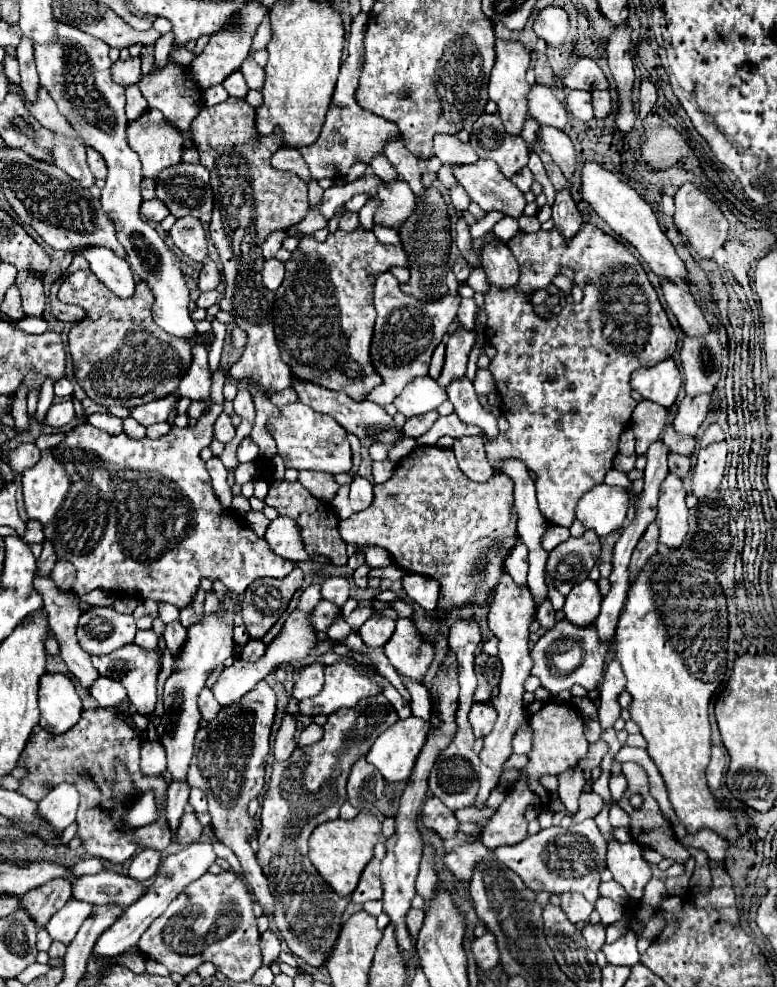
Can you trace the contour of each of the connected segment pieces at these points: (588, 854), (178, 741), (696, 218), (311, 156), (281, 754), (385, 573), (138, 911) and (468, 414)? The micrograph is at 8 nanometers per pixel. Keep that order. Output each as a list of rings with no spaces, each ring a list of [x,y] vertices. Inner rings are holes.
[[[585,820],[569,828],[561,826],[545,828],[539,834],[529,836],[515,846],[499,846],[495,850],[485,848],[481,842],[461,844],[455,846],[445,856],[445,864],[459,880],[469,880],[473,874],[473,866],[477,866],[477,862],[485,858],[495,858],[503,862],[507,868],[511,868],[515,874],[519,874],[525,886],[533,892],[549,892],[549,894],[579,892],[595,905],[601,884],[599,870],[605,870],[605,854],[607,854],[607,842],[599,832],[595,820]]]
[[[231,590],[225,592],[225,598],[221,600],[221,608],[211,614],[197,614],[197,622],[193,622],[187,628],[187,642],[179,654],[173,656],[173,672],[165,680],[163,686],[163,704],[165,712],[161,716],[161,724],[155,728],[159,742],[163,744],[167,752],[167,770],[171,772],[171,778],[177,782],[187,780],[189,762],[193,756],[193,740],[199,730],[201,712],[197,708],[197,696],[205,688],[205,682],[209,674],[215,670],[215,666],[223,664],[227,658],[233,656],[233,616],[237,608],[237,594]]]
[[[685,182],[677,194],[675,194],[675,216],[673,216],[675,228],[687,238],[687,242],[695,248],[695,252],[703,258],[713,258],[715,248],[723,246],[723,242],[727,240],[727,232],[729,232],[729,220],[725,218],[725,214],[719,210],[719,206],[707,198],[705,192],[701,192],[695,184]]]
[[[361,12],[357,18],[353,18],[353,24],[351,24],[351,34],[349,34],[349,44],[347,44],[347,58],[341,64],[339,80],[337,80],[337,86],[335,86],[335,94],[333,94],[327,118],[325,118],[325,124],[323,124],[321,136],[317,138],[317,142],[299,148],[305,164],[311,170],[311,176],[315,180],[321,180],[321,178],[335,180],[335,176],[345,178],[355,162],[369,164],[377,154],[383,154],[385,146],[389,144],[389,138],[399,138],[401,136],[395,122],[389,122],[385,118],[377,118],[375,114],[369,114],[367,110],[359,108],[357,102],[355,102],[355,92],[359,86],[361,66],[363,66],[363,56],[365,56],[365,52],[363,52],[365,50],[363,48],[365,26],[367,26],[367,14]]]
[[[285,714],[281,728],[275,736],[273,742],[273,754],[279,760],[287,760],[291,756],[291,752],[295,750],[297,742],[295,742],[295,732],[297,732],[297,714]]]
[[[391,564],[391,566],[385,568],[375,568],[371,569],[368,578],[379,577],[379,578],[387,578],[390,580],[400,580],[404,575],[405,571],[401,570],[397,565]]]
[[[195,842],[195,844],[189,844],[187,848],[183,848],[181,852],[177,854],[171,854],[171,856],[165,856],[159,870],[157,870],[157,878],[155,882],[149,886],[147,894],[141,896],[133,906],[129,906],[121,918],[117,918],[117,922],[107,928],[101,938],[97,940],[95,948],[93,948],[93,954],[95,956],[117,956],[133,946],[137,946],[141,934],[151,926],[151,922],[161,916],[165,912],[165,908],[169,906],[171,900],[177,898],[177,894],[181,894],[181,890],[191,884],[193,880],[201,878],[209,866],[215,862],[215,852],[213,852],[213,846],[209,842]]]
[[[465,376],[465,378],[457,378],[457,382],[451,382],[447,388],[447,396],[451,400],[451,404],[455,406],[455,414],[469,424],[479,426],[481,430],[485,430],[487,438],[497,438],[499,428],[497,428],[497,418],[493,414],[489,414],[481,404],[479,398],[473,390],[473,382]]]

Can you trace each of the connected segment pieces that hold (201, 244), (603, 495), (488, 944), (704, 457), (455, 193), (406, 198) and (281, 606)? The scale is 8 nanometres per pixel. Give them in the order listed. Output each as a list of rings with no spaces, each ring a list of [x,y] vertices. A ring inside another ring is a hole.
[[[185,216],[185,218],[177,220],[173,224],[173,228],[169,230],[169,236],[171,236],[173,244],[181,252],[185,252],[191,260],[203,262],[207,258],[207,236],[205,236],[205,230],[203,230],[199,218]]]
[[[599,484],[591,488],[577,504],[577,518],[585,528],[607,536],[613,530],[623,528],[629,510],[629,496],[619,486]]]
[[[489,932],[473,942],[473,952],[475,952],[477,966],[479,966],[481,970],[489,970],[489,968],[493,968],[495,964],[499,964],[497,940],[495,940],[493,934],[489,934]]]
[[[715,442],[699,450],[697,464],[691,476],[693,494],[697,498],[705,498],[713,490],[717,490],[723,478],[723,472],[725,472],[725,464],[727,464],[727,444],[725,442]]]
[[[455,184],[453,188],[449,188],[449,194],[451,194],[451,202],[453,202],[453,206],[457,210],[465,210],[469,206],[469,202],[471,202],[469,194],[465,194],[465,188],[461,184]]]
[[[393,182],[389,186],[381,186],[377,192],[377,198],[381,200],[379,210],[375,212],[375,224],[387,226],[387,228],[401,228],[401,222],[409,218],[415,210],[415,196],[405,186],[405,182]]]
[[[295,568],[285,578],[259,578],[257,582],[249,584],[243,594],[241,614],[247,626],[247,632],[253,640],[261,640],[267,630],[281,618],[287,610],[287,604],[295,590],[303,586],[303,572]]]

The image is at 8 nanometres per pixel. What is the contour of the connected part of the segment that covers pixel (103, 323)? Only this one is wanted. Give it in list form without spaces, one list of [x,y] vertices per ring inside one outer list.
[[[77,270],[63,280],[59,300],[77,304],[87,312],[81,322],[73,324],[67,344],[75,378],[95,404],[135,408],[177,392],[193,360],[189,342],[165,334],[153,322],[153,292],[145,282],[137,282],[131,298],[117,298],[91,270]]]

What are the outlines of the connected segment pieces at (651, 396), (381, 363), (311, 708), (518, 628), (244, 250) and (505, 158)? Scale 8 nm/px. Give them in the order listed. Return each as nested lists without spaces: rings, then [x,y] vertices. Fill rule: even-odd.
[[[669,358],[657,366],[635,370],[631,374],[631,386],[643,398],[647,398],[655,404],[661,404],[665,408],[671,408],[679,394],[681,374],[677,370],[675,360]]]
[[[383,272],[375,282],[375,308],[377,322],[371,342],[371,362],[377,374],[381,376],[381,386],[373,388],[367,394],[367,400],[387,406],[401,394],[403,386],[415,376],[425,376],[429,370],[431,354],[441,342],[449,324],[453,322],[459,306],[459,296],[443,296],[437,302],[421,302],[401,292],[397,278],[391,272]]]
[[[337,662],[333,666],[325,666],[323,690],[313,698],[301,700],[299,714],[327,716],[339,708],[353,708],[361,698],[367,698],[373,694],[379,694],[377,684],[359,676],[351,664]]]
[[[503,574],[501,582],[495,586],[493,602],[489,608],[489,628],[499,638],[499,658],[503,664],[499,694],[491,700],[499,718],[493,726],[493,730],[485,736],[485,746],[479,754],[481,758],[481,788],[477,794],[477,800],[473,806],[481,808],[481,804],[487,800],[489,792],[497,786],[497,780],[501,776],[503,762],[513,754],[511,750],[511,738],[517,732],[521,724],[527,722],[527,712],[523,706],[523,682],[531,674],[531,650],[529,650],[529,626],[535,620],[535,600],[527,588],[519,588],[509,574]]]
[[[229,96],[225,102],[217,106],[203,106],[199,116],[191,124],[191,138],[195,148],[201,154],[201,164],[211,172],[211,190],[213,190],[213,218],[209,226],[211,240],[221,256],[223,264],[223,278],[225,278],[225,296],[219,302],[221,310],[229,312],[235,316],[235,324],[243,328],[249,336],[247,346],[239,362],[235,362],[229,370],[231,378],[243,380],[247,384],[255,384],[257,388],[263,390],[263,394],[269,398],[273,392],[281,392],[289,388],[291,384],[291,370],[289,366],[281,360],[279,348],[275,342],[275,332],[273,332],[273,300],[275,294],[265,288],[261,282],[261,266],[265,258],[261,256],[261,246],[265,238],[275,232],[275,230],[285,230],[297,222],[301,222],[307,214],[309,202],[307,202],[307,184],[291,172],[279,172],[271,166],[271,154],[281,148],[281,130],[275,130],[269,136],[255,136],[255,114],[253,106],[249,106],[243,98],[233,98]]]
[[[481,114],[473,124],[469,144],[479,158],[495,160],[507,178],[527,166],[529,150],[525,140],[515,134],[505,134],[499,114]]]

